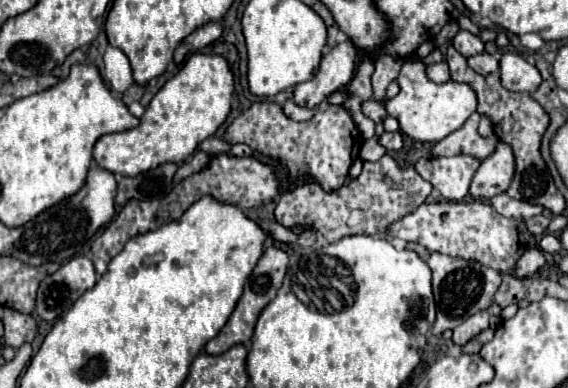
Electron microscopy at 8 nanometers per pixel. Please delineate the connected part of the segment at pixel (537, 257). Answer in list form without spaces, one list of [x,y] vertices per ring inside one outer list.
[[[528,248],[522,256],[520,256],[520,260],[516,262],[516,276],[518,278],[526,278],[526,276],[532,276],[532,274],[536,274],[542,266],[546,264],[546,260],[544,260],[544,254],[542,254],[542,250],[538,250],[538,248]]]

